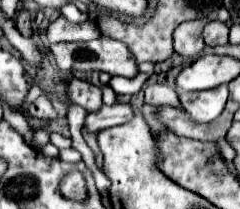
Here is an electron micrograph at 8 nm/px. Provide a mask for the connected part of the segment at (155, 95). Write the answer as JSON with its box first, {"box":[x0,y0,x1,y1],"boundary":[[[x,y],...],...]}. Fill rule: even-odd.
{"box":[145,83,179,105],"boundary":[[[153,83],[153,85],[145,87],[145,101],[149,105],[179,105],[179,99],[173,87],[163,83]]]}

